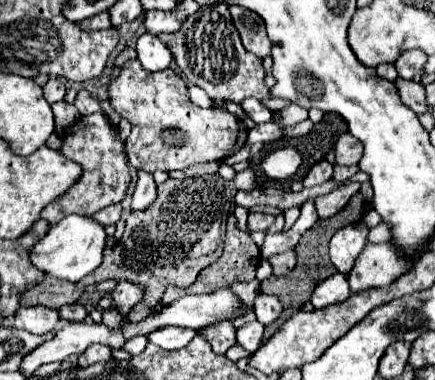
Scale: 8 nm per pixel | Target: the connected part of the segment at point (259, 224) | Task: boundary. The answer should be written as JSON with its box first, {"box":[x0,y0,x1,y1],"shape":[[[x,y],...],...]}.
{"box":[247,213,273,231],"shape":[[[249,213],[249,221],[247,227],[253,231],[265,231],[273,225],[273,215],[269,213]]]}

